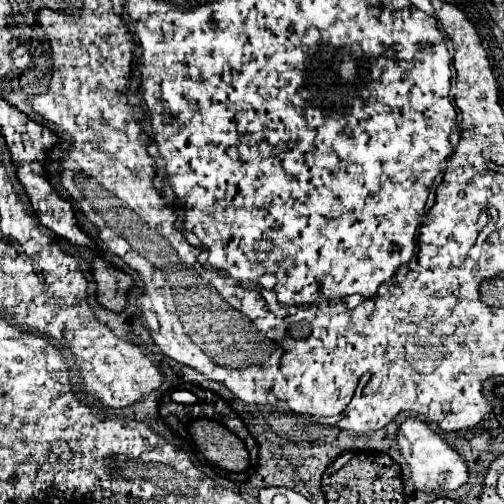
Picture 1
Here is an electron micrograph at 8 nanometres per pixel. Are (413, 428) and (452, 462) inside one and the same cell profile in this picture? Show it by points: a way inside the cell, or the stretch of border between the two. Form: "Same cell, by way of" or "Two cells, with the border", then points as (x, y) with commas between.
Same cell, by way of (432, 449)

